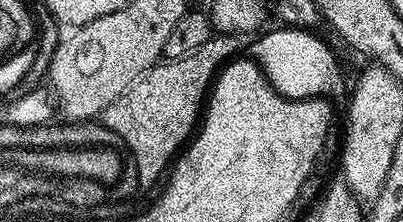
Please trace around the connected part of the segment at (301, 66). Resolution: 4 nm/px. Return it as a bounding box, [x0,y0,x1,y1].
[250,27,343,99]

